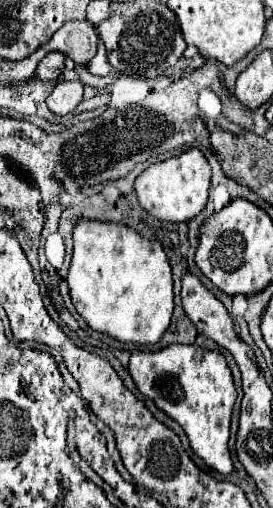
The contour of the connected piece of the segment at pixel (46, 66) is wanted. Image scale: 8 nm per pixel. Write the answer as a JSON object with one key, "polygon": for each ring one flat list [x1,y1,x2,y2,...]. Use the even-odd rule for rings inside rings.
{"polygon":[[49,53,39,65,37,65,37,77,39,79,53,79,57,81,59,75,65,69,65,55,61,53]]}

